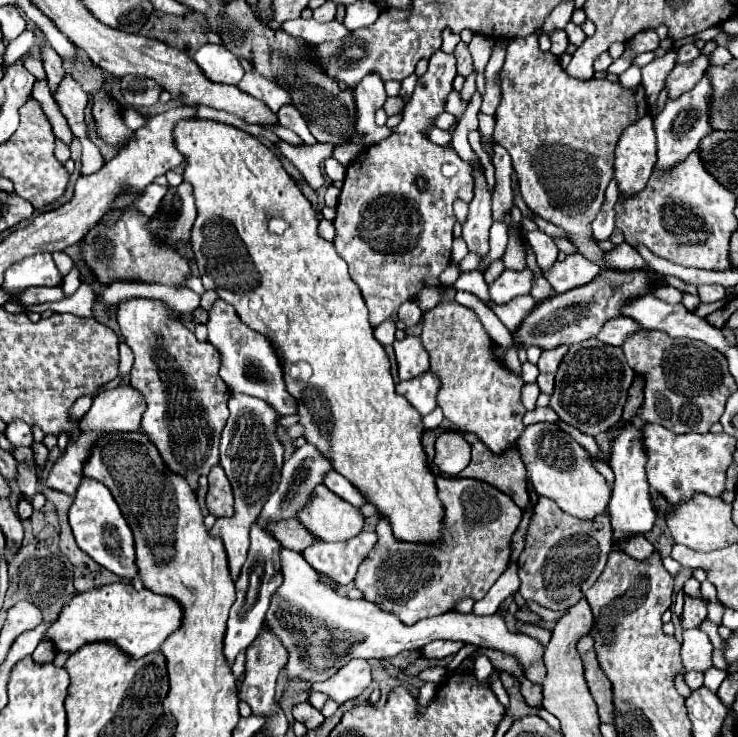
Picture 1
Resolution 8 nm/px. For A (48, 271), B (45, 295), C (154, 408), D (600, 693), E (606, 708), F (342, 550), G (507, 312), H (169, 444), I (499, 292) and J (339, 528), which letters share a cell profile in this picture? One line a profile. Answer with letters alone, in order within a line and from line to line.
A
B
C H
D E
F
G
I
J

